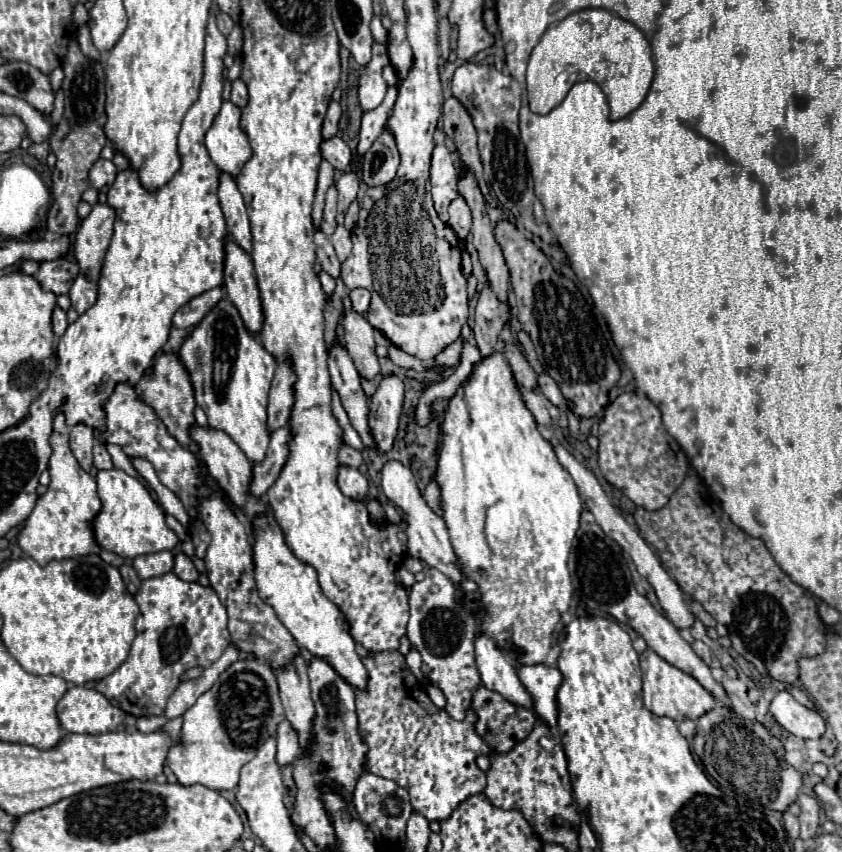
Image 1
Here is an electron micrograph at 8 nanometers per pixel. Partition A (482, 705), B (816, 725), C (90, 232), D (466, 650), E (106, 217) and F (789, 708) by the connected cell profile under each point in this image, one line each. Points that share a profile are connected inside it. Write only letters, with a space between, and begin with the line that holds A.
A
B F
C E
D

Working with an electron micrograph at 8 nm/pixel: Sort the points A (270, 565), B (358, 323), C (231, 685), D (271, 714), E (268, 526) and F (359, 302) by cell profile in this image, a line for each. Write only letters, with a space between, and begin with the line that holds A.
A E
B
C D
F

